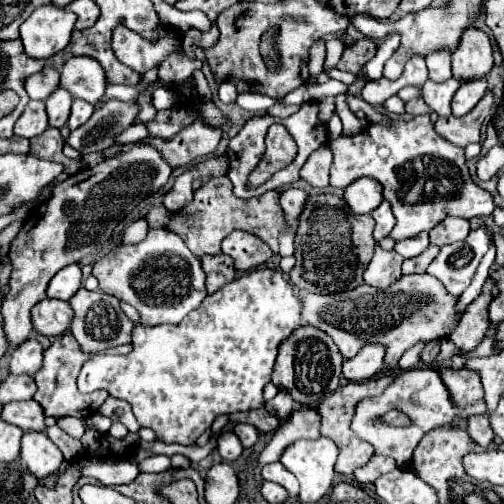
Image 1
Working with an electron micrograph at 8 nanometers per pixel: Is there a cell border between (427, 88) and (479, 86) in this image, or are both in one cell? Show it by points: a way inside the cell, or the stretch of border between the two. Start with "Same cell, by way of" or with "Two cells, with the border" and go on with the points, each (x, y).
Two cells, with the border (452, 114), (451, 102), (454, 98), (454, 95), (456, 94), (456, 91), (460, 88), (461, 82)

